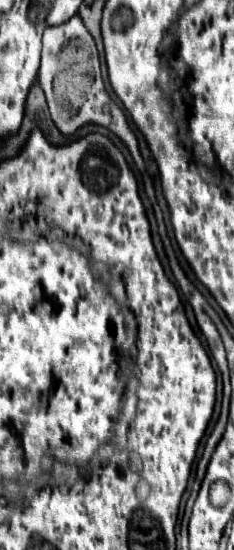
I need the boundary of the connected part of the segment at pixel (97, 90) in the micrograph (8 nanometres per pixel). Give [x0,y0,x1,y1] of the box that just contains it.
[38,16,147,172]

